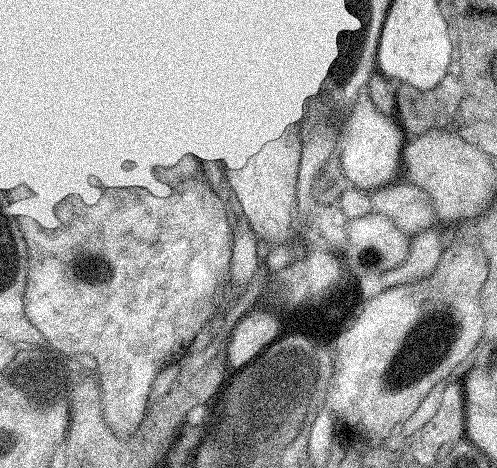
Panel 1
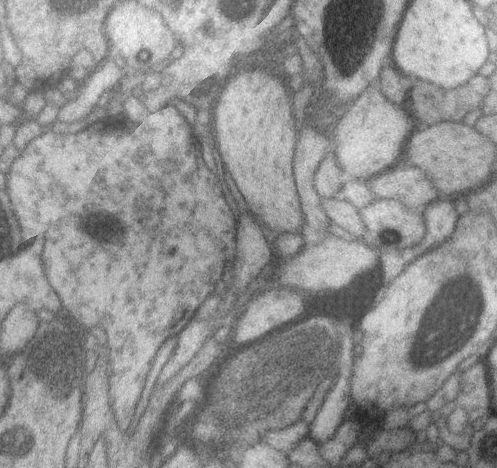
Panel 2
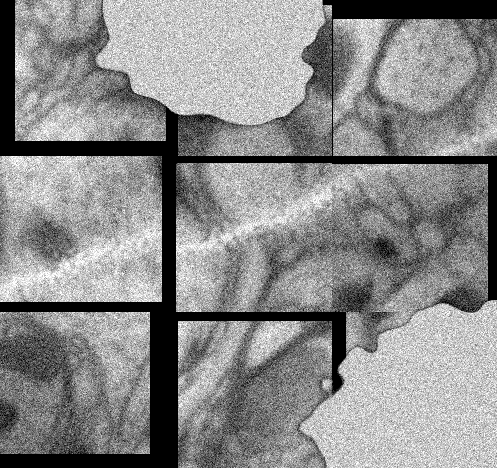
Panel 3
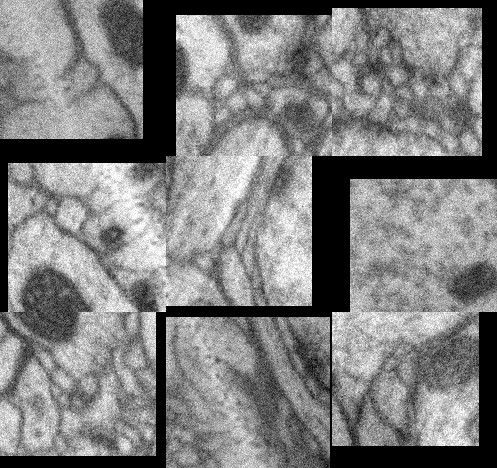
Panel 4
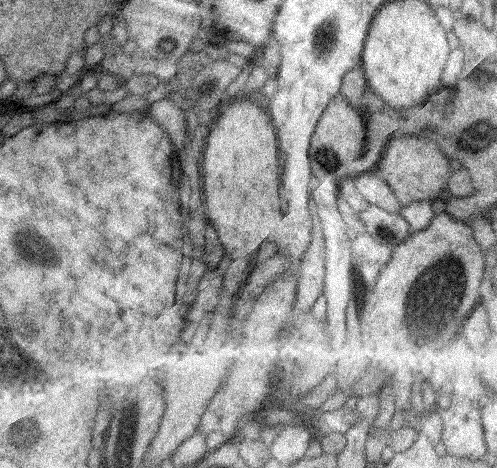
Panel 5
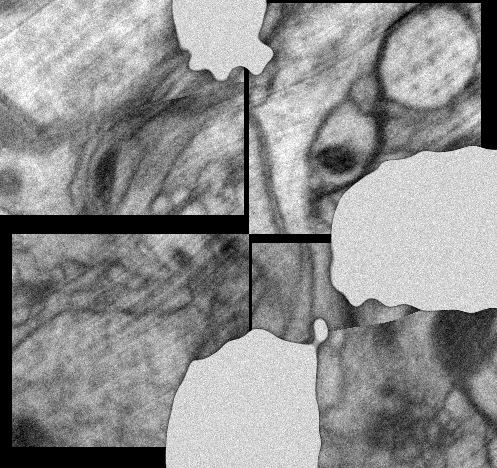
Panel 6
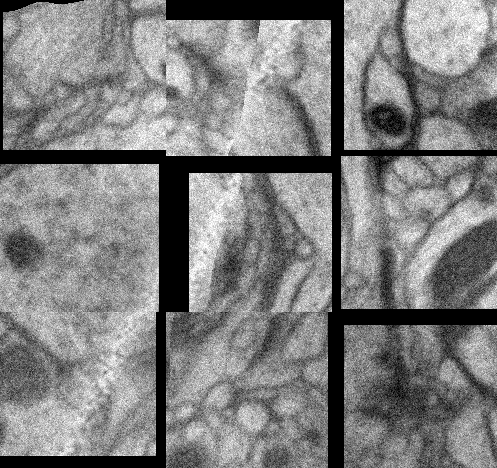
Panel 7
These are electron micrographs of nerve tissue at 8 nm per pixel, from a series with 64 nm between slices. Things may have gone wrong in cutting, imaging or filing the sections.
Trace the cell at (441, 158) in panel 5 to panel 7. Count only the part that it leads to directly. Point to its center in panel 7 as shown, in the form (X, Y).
(446, 143)

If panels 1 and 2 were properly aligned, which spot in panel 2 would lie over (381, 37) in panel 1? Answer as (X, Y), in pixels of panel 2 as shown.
(397, 33)

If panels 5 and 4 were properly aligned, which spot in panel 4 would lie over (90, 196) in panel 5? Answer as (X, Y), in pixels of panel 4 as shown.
(411, 228)

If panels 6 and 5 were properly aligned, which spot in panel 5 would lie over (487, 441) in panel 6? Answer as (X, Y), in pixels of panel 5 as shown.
(481, 405)

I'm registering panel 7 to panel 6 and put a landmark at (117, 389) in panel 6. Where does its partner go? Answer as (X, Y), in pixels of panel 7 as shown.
(108, 207)

